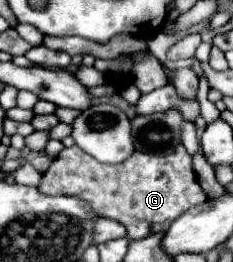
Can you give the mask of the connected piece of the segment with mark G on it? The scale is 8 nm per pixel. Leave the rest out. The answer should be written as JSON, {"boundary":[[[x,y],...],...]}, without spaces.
{"boundary":[[[179,145],[179,149],[175,149],[171,155],[135,151],[119,165],[103,165],[83,149],[69,147],[63,149],[43,173],[39,191],[45,195],[77,195],[85,199],[101,217],[123,223],[127,227],[129,239],[145,239],[149,235],[163,233],[179,215],[199,203],[205,203],[205,193],[183,145]]]}

